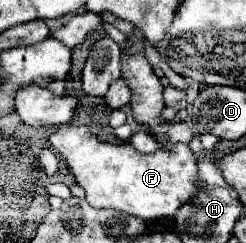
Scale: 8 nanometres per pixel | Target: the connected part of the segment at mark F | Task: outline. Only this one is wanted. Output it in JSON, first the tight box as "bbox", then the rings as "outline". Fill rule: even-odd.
{"bbox":[48,124,198,220],"outline":[[[72,124],[60,126],[54,134],[50,134],[48,142],[58,154],[62,154],[66,158],[66,164],[68,164],[76,184],[86,192],[86,200],[94,208],[112,208],[112,210],[120,210],[120,212],[126,212],[132,216],[140,216],[144,220],[152,220],[152,218],[174,216],[180,206],[184,206],[188,200],[192,200],[196,196],[198,162],[190,150],[190,146],[178,144],[172,152],[158,148],[152,154],[142,154],[142,152],[134,150],[130,144],[116,146],[116,144],[100,142],[94,134],[90,134],[90,130],[86,126],[72,126]]]}

